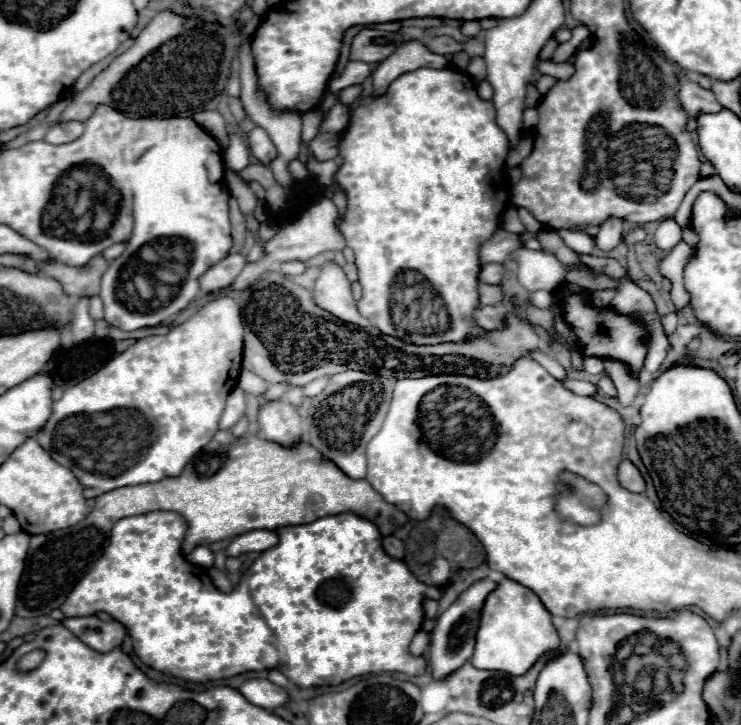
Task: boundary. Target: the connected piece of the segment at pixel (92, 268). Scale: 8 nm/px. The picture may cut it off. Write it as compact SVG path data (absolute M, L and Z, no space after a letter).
M94 256L84 268L72 268L60 262L40 264L40 268L60 280L68 296L94 296L100 292L100 278L106 272L110 262L104 256Z

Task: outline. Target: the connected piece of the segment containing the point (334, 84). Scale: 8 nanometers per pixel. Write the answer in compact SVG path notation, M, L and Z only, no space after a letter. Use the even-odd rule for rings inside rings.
M348 62L344 72L334 78L330 82L330 92L340 92L342 88L348 88L348 86L354 86L354 84L362 84L364 78L370 74L370 66L364 64L364 62Z

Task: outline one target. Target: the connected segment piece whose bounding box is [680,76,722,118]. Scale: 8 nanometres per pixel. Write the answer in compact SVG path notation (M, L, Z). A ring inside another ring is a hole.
M682 76L680 102L682 102L682 106L690 118L698 118L700 114L716 114L722 110L718 100L712 96L712 92L700 88L688 76Z

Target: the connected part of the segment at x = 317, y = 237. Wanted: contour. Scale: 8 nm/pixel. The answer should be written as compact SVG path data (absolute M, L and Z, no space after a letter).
M318 198L314 200L308 210L302 212L302 216L298 220L292 220L288 222L284 228L278 230L278 234L266 242L264 246L264 254L260 260L256 262L248 262L244 266L244 270L240 272L240 276L224 290L218 290L218 292L228 292L228 290L244 290L244 288L250 288L264 272L270 270L272 264L282 264L282 262L294 262L294 260L300 260L300 262L306 262L326 250L342 250L344 248L344 238L340 236L340 230L336 228L334 220L338 216L338 210L336 206L332 204L332 200L328 198Z

